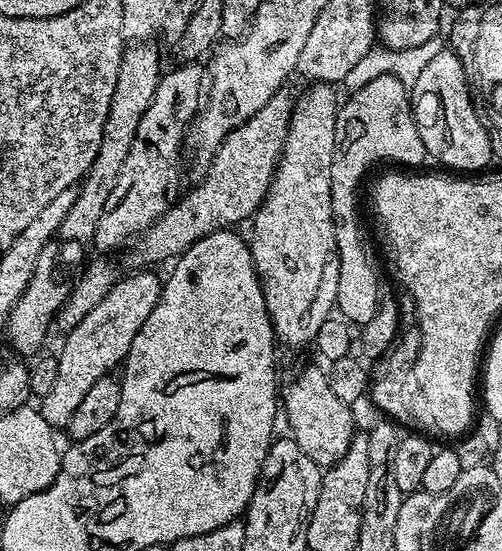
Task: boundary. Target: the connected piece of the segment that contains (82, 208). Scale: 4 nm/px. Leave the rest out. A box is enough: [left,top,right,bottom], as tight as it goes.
[58,42,162,269]

